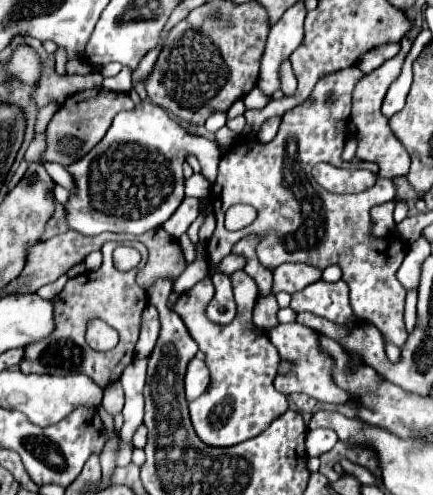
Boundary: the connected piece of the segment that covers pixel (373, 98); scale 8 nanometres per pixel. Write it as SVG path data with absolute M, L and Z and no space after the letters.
M405 37L401 39L401 51L399 55L395 55L393 59L385 61L379 69L375 69L373 73L365 75L353 89L353 109L351 109L351 121L355 123L357 127L357 151L355 151L355 159L361 159L361 161L371 161L371 163L377 163L379 165L379 171L381 171L381 177L385 179L395 179L395 177L403 177L409 173L409 153L407 149L401 145L401 141L393 135L393 131L389 129L389 119L381 113L381 103L383 103L383 97L389 89L389 85L397 79L399 71L401 71L401 65L407 57L407 53L411 51L411 39Z

